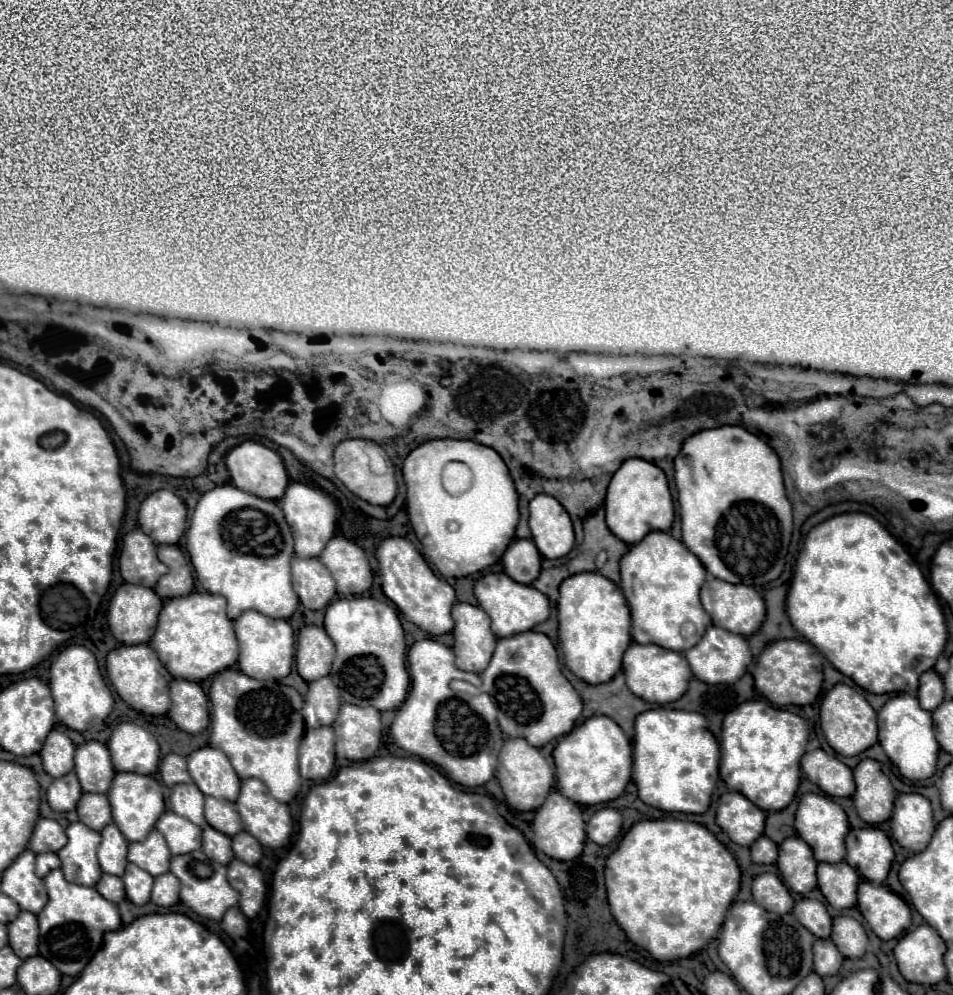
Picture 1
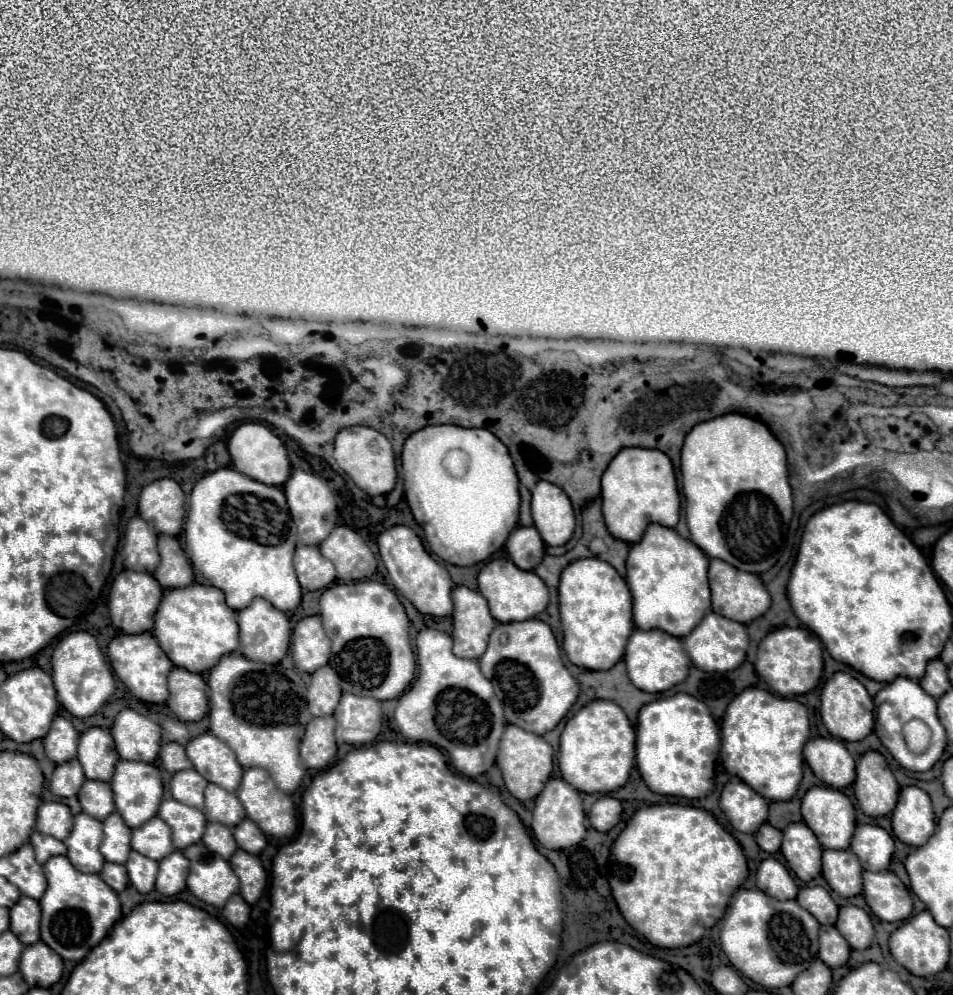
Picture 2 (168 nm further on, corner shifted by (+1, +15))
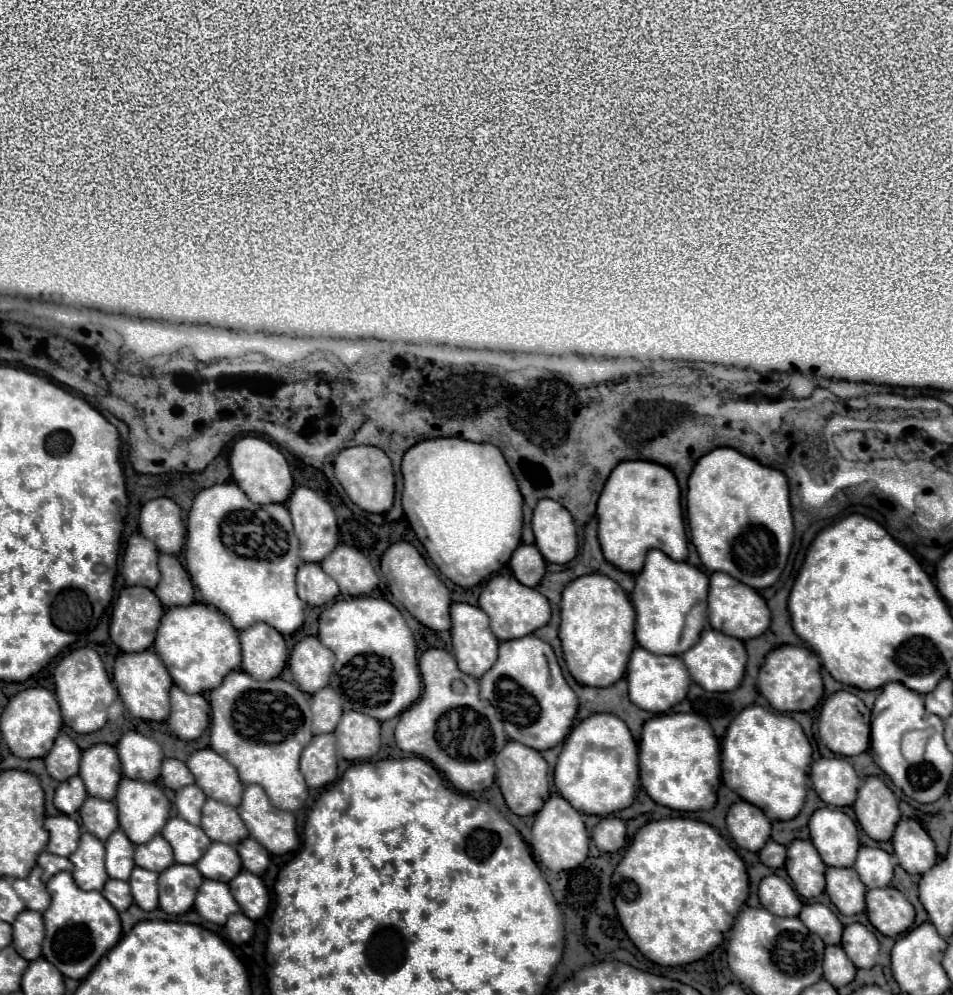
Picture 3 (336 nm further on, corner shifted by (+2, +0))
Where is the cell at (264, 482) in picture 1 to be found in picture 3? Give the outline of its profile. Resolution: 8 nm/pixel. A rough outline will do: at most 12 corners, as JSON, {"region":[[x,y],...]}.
{"region":[[260,437],[230,455],[232,481],[252,503],[284,503],[292,473]]}

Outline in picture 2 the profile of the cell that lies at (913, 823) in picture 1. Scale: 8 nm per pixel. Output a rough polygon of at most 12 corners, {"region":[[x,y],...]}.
{"region":[[917,786],[899,792],[893,834],[923,846],[935,832],[931,798]]}

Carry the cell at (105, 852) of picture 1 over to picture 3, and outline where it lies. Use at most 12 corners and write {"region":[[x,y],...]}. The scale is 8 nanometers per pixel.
{"region":[[124,831],[106,845],[106,871],[126,881],[134,869],[134,845]]}

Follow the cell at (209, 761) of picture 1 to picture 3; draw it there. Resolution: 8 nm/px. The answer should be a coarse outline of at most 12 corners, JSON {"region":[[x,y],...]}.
{"region":[[210,747],[186,765],[210,799],[240,805],[236,767]]}

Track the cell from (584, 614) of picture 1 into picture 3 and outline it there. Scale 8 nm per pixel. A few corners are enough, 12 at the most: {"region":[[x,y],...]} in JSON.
{"region":[[608,575],[564,587],[560,641],[588,687],[622,679],[636,617]]}

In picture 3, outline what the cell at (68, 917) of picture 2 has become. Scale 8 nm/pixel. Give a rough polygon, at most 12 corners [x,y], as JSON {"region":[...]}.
{"region":[[68,871],[46,889],[42,955],[84,979],[120,935],[118,911]]}

